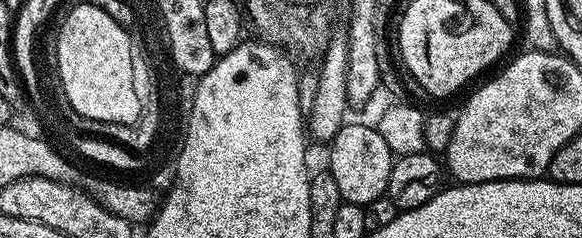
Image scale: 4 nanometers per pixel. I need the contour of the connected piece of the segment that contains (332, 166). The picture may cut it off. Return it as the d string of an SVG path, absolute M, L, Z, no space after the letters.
M346 123L328 146L329 165L327 171L339 187L342 202L347 205L366 206L375 199L386 196L391 179L391 167L395 154L387 147L383 135L372 125Z

